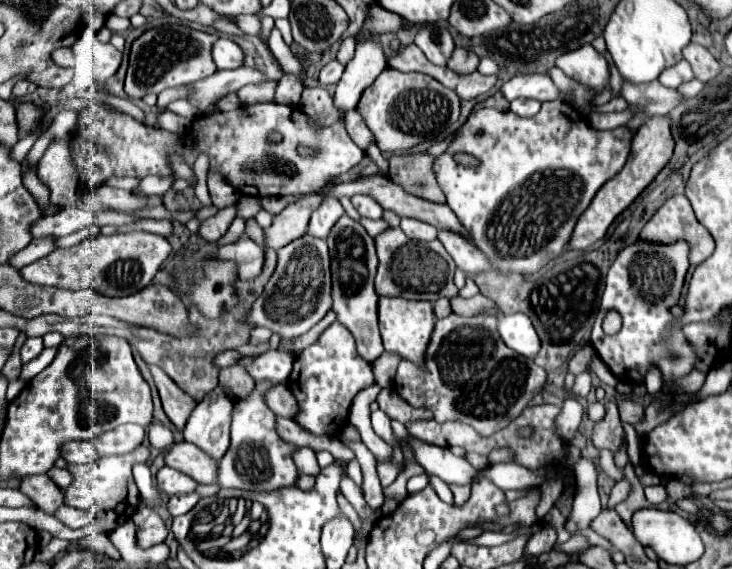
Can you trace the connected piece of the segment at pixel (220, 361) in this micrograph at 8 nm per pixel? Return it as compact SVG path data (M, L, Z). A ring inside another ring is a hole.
M225 350L225 352L219 352L219 354L217 354L215 366L217 366L217 368L227 368L227 366L237 364L239 358L241 358L241 354L237 354L235 350Z

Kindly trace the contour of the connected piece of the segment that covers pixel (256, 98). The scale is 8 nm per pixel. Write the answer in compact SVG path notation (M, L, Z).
M267 80L261 84L247 84L239 90L239 98L241 104L253 104L253 102L269 102L275 96L275 88L277 82L275 80Z

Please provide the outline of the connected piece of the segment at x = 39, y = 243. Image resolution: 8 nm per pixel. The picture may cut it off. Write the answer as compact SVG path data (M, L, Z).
M53 236L33 238L31 244L29 244L25 250L21 250L21 252L17 252L17 254L13 256L15 262L11 262L11 266L13 266L13 268L15 268L15 266L17 266L17 268L27 266L29 262L35 262L35 260L51 254L55 248L57 248L57 246L55 246L55 238L53 238Z

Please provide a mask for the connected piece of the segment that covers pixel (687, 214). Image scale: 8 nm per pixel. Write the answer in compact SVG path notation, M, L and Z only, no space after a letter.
M673 196L673 198L669 198L655 212L655 216L645 224L645 228L641 230L639 238L645 240L645 242L651 242L651 244L675 244L677 240L685 240L689 244L689 262L691 262L691 266L697 266L703 260L707 260L713 254L713 250L715 250L715 242L713 242L711 234L695 218L695 212L693 212L687 196Z

